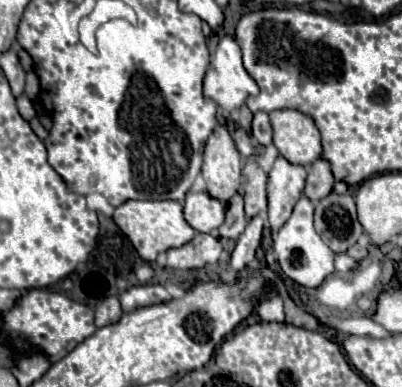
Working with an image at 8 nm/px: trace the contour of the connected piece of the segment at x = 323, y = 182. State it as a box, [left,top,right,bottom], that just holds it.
[304,158,334,202]

